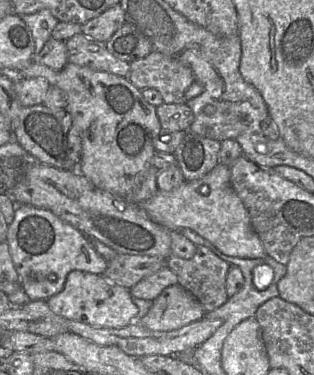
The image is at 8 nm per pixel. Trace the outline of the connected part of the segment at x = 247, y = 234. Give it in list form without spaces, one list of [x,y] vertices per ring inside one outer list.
[[[217,163],[202,178],[184,181],[171,191],[158,190],[153,197],[139,205],[156,224],[170,231],[189,228],[228,256],[247,259],[267,256],[260,238],[252,227],[246,207],[231,185],[230,167],[224,164]]]

